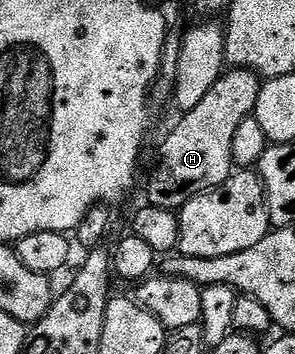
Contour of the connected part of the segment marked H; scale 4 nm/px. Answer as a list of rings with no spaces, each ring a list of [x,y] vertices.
[[[230,67],[221,73],[219,82],[215,82],[215,86],[211,86],[211,91],[201,99],[199,106],[195,106],[195,110],[184,113],[180,117],[181,121],[170,130],[169,137],[162,142],[157,169],[149,176],[148,203],[152,207],[177,210],[193,196],[209,192],[213,188],[223,186],[223,182],[227,182],[227,178],[235,171],[231,141],[235,139],[235,130],[239,130],[239,122],[253,116],[255,106],[259,102],[259,90],[262,83],[262,77],[258,76],[256,72],[250,72],[248,68]]]

